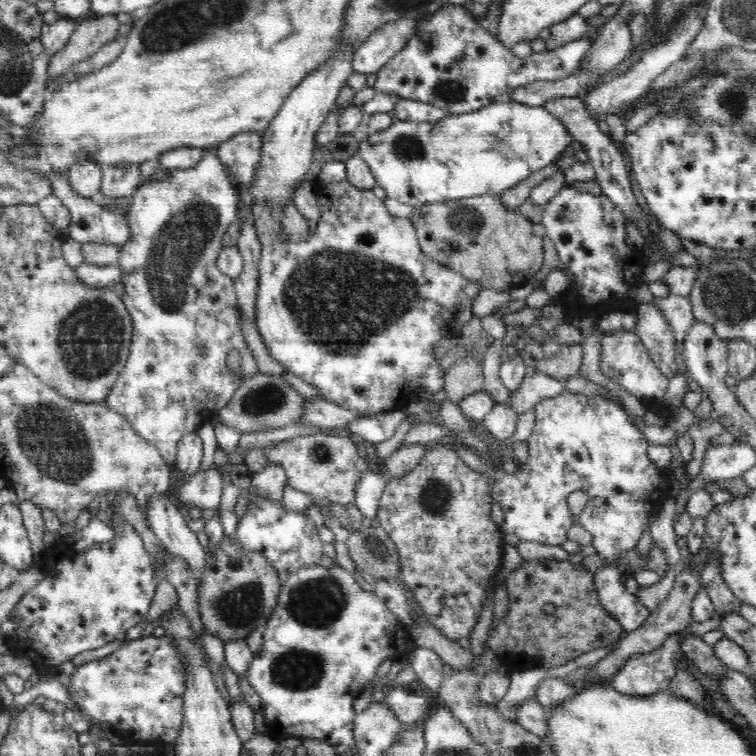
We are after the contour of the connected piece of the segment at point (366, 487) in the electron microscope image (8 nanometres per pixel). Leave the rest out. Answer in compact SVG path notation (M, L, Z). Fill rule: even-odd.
M375 468L358 480L354 504L360 509L364 517L373 519L377 516L379 500L387 481L387 474Z

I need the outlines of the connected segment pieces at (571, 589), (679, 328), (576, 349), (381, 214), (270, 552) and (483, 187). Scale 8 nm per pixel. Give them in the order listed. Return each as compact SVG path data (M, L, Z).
M552 557L528 560L517 567L506 578L504 583L506 584L506 592L509 598L509 609L501 622L498 622L493 628L489 628L488 641L486 642L485 649L492 650L496 655L495 658L498 660L499 664L502 666L507 665L510 673L526 669L553 670L556 667L568 664L570 661L582 656L582 654L596 650L596 648L606 648L606 646L616 645L617 641L620 640L619 636L626 632L622 628L622 625L612 617L607 610L604 610L595 591L594 576L592 572L583 569L580 564L570 563L570 561L558 561Z
M670 293L663 299L654 298L654 303L657 304L657 310L662 312L664 320L672 325L676 342L681 343L686 332L695 321L693 304L689 295L672 295Z
M580 343L566 344L563 355L555 354L547 359L540 359L535 364L535 370L542 374L558 379L560 382L571 376L578 376L579 368L582 366L583 346Z
M345 179L337 183L315 183L314 193L320 205L320 220L315 226L302 216L292 202L281 203L282 208L277 208L273 202L255 202L251 208L256 234L262 245L255 326L272 358L280 362L288 372L313 384L319 390L322 399L358 411L360 416L375 415L399 408L406 398L415 396L416 393L438 392L444 386L447 363L434 358L433 346L441 338L456 340L460 336L462 326L474 316L472 300L483 286L426 257L420 248L412 220L390 215L384 201L376 197L372 189L360 190Z
M256 489L242 492L250 498L250 506L238 520L236 528L236 537L244 549L264 555L278 573L292 573L305 566L320 565L324 558L324 543L318 526L304 512L287 510L282 504L283 499L274 501L268 494Z
M513 101L510 102L493 102L490 106L484 107L482 110L476 110L476 112L457 114L446 116L435 122L418 122L418 121L402 121L400 119L394 119L393 123L386 128L378 132L369 132L368 138L358 143L357 156L362 157L364 163L368 165L372 175L374 175L377 182L377 186L384 188L388 197L395 198L396 200L412 205L413 208L418 208L428 203L439 203L450 200L462 200L468 197L477 197L482 195L501 195L504 190L516 186L518 182L522 182L524 178L528 178L530 174L538 172L540 168L546 168L551 166L558 160L558 158L566 153L566 150L571 146L573 142L570 131L566 129L566 125L562 121L558 120L554 113L550 113L540 106L525 106Z

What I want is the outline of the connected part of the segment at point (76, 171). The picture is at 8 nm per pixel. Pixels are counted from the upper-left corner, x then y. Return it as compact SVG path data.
M82 158L69 172L70 187L84 197L92 198L101 190L103 166L90 158Z

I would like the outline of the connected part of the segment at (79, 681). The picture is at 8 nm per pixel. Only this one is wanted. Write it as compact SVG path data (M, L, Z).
M166 634L123 642L116 652L76 667L70 678L69 699L81 708L87 718L108 722L111 726L118 726L118 730L132 732L132 736L138 740L162 740L166 746L170 746L180 734L183 724L184 690L188 671L184 669L182 657L179 646Z

